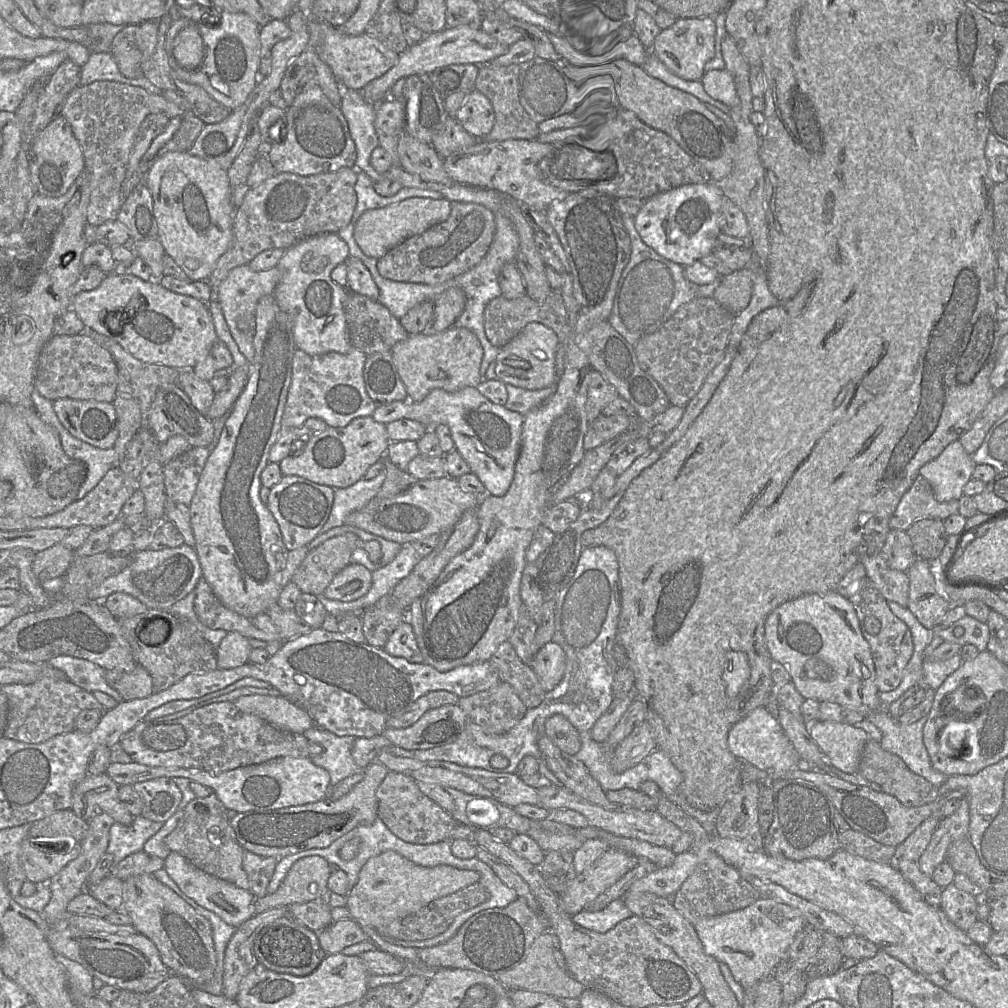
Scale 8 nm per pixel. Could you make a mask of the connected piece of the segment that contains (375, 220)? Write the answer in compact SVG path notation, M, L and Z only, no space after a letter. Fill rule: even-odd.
M409 198L396 204L365 211L354 227L354 240L369 257L380 259L407 238L422 234L430 227L448 219L451 202L445 198Z

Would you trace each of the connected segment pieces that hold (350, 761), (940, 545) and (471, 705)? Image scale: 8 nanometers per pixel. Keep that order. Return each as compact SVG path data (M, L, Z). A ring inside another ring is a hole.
M313 726L303 735L310 742L320 745L322 753L309 758L316 766L325 769L330 775L330 787L336 786L345 778L364 771L354 761L352 749L355 742L352 736L337 736L332 732Z
M934 518L919 519L906 530L913 551L918 559L935 561L942 553L948 540L943 520Z
M501 681L487 690L461 697L457 704L468 721L492 735L501 735L511 730L528 709L513 687Z

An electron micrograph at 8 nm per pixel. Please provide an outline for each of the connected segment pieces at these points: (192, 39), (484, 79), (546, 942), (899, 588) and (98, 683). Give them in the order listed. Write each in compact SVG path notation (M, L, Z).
M187 26L176 36L173 54L180 65L186 68L200 67L204 60L204 43L198 29Z
M488 63L478 65L479 72L474 88L483 93L491 102L495 122L491 131L482 139L503 141L509 139L534 139L540 134L538 123L535 122L520 103L519 98L519 64L508 66L491 66Z
M546 931L539 935L532 943L525 958L515 967L500 973L496 979L507 989L523 989L531 992L541 992L555 998L578 998L585 987L578 982L567 970L560 968L554 958L555 951L559 949L558 940L551 931Z
M880 554L863 557L860 561L866 574L887 601L908 606L909 577L907 572L891 568Z
M68 655L56 656L51 658L48 663L63 671L69 682L86 691L91 693L101 691L118 703L124 701L122 696L106 682L106 670L97 664Z

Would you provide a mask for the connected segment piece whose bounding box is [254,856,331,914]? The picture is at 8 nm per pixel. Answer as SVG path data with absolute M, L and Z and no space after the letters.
M320 856L298 860L275 893L255 899L255 914L277 907L319 900L328 889L330 875L331 864Z

